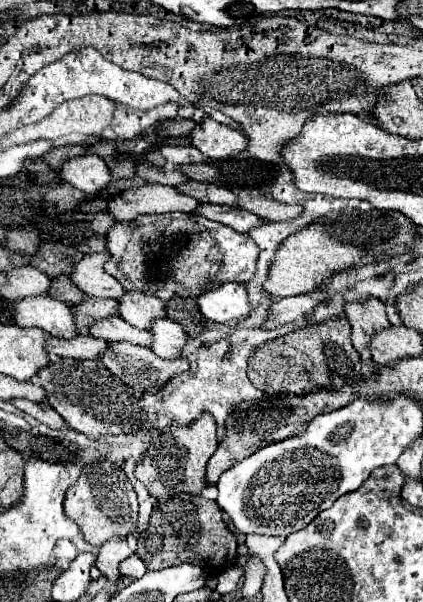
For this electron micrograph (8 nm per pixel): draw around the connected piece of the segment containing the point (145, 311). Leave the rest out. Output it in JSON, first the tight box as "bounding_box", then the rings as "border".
{"bounding_box":[119,291,165,329],"border":[[[125,291],[119,299],[119,317],[123,317],[127,323],[131,323],[137,329],[149,329],[149,323],[153,319],[165,317],[165,303],[153,295],[141,293],[141,291]]]}

